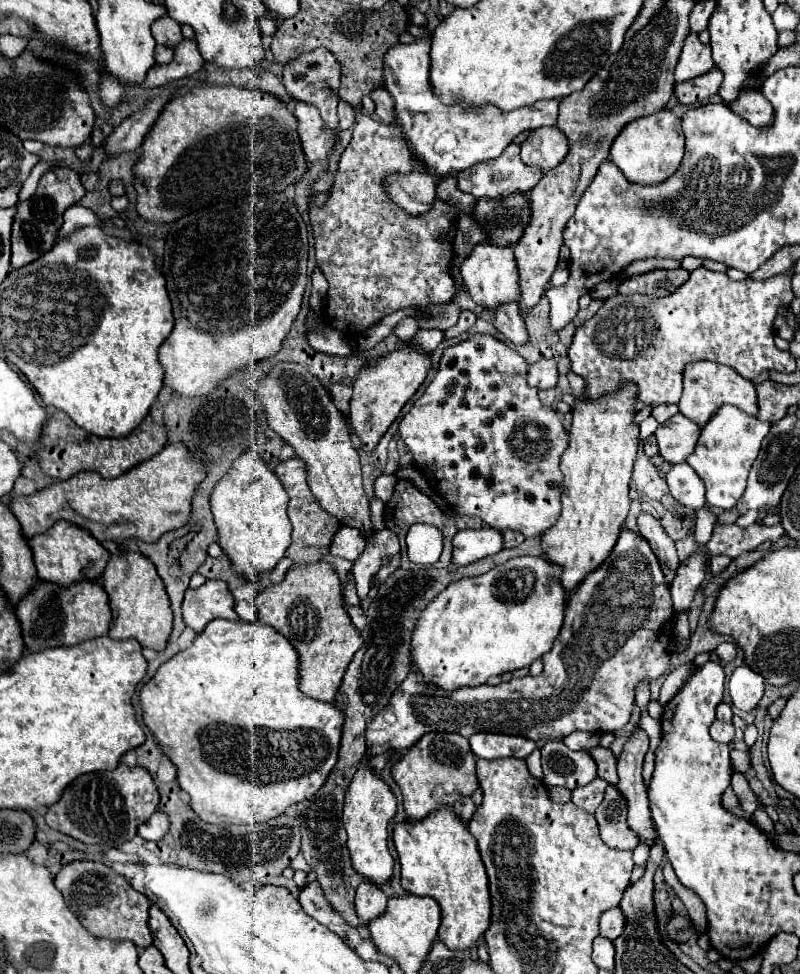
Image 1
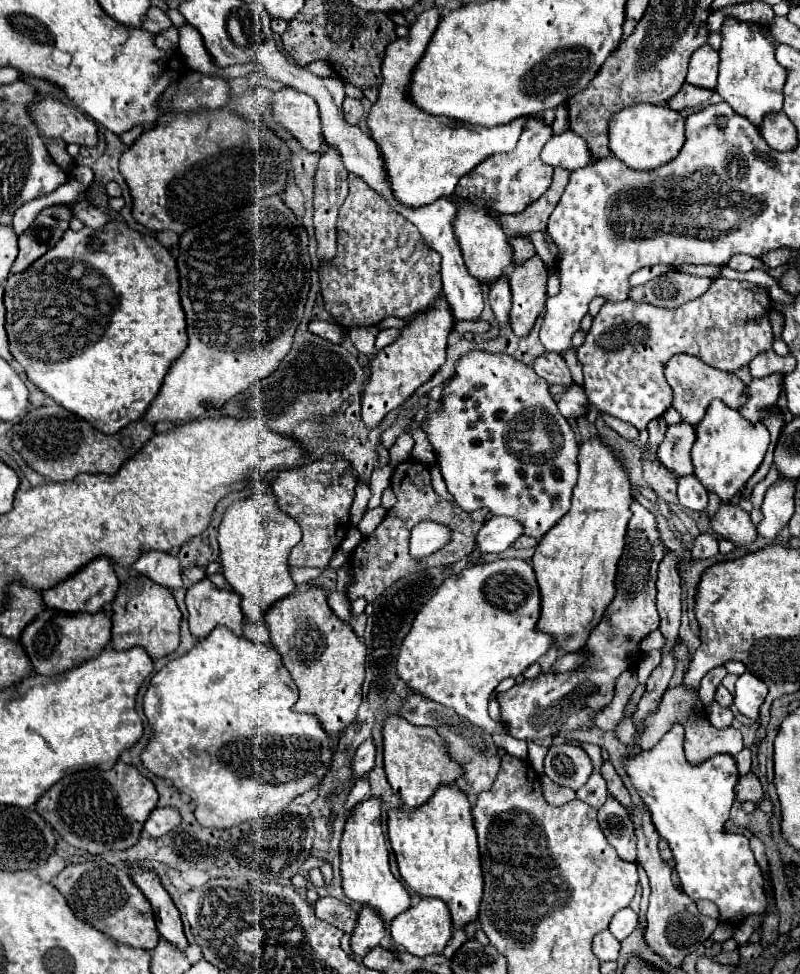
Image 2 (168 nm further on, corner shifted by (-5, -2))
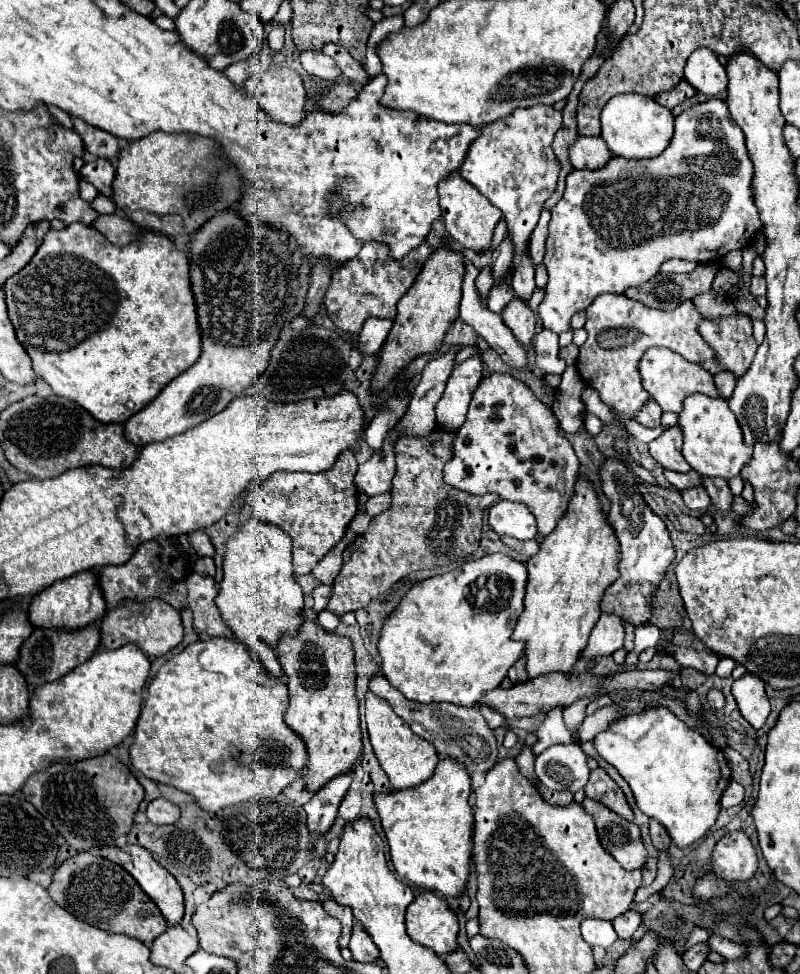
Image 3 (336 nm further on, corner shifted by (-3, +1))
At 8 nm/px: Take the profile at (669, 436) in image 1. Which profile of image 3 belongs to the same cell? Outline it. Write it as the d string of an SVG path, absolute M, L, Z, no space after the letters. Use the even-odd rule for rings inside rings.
M671 426L663 432L663 436L649 442L649 454L667 470L675 472L689 472L689 464L681 454L683 434L679 426Z

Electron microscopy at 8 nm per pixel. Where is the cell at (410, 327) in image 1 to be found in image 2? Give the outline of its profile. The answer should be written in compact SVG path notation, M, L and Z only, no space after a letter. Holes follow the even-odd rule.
M383 329L383 331L379 331L377 341L375 341L375 349L379 351L379 349L383 349L383 347L391 345L391 341L399 339L399 335L401 335L401 331L399 331L399 329Z

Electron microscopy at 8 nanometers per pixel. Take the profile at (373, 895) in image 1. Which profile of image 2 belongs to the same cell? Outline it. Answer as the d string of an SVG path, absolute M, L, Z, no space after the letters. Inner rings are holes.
M363 907L359 909L359 921L357 927L351 935L351 949L363 957L371 947L377 947L381 943L381 939L387 935L387 923L385 919L379 915L379 911L375 911L375 907Z

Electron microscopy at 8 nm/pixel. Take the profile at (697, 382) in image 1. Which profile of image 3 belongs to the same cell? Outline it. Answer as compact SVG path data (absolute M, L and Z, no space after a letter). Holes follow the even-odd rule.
M649 348L643 356L641 356L641 364L639 364L639 372L641 372L641 384L643 388L649 392L649 396L667 412L681 412L681 404L685 396L691 396L695 392L701 392L705 396L713 396L717 398L717 390L713 384L713 376L701 368L699 364L693 364L689 360L685 360L683 356L677 356L677 352L667 350L667 348Z

